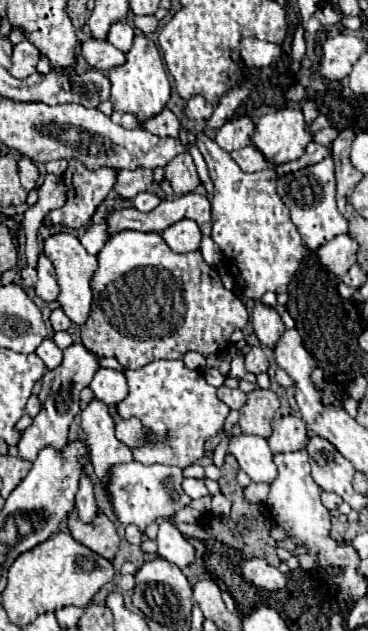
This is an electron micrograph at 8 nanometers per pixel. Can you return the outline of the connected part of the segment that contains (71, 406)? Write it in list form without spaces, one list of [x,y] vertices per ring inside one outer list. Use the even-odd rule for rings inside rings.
[[[75,343],[71,347],[67,347],[63,351],[63,363],[51,371],[47,371],[47,375],[41,379],[43,381],[43,389],[39,393],[39,401],[41,401],[41,411],[39,415],[33,419],[31,427],[27,427],[21,435],[21,441],[17,445],[17,457],[25,459],[25,461],[35,461],[37,453],[45,447],[53,447],[55,451],[63,451],[67,445],[67,433],[69,433],[69,425],[73,421],[73,417],[79,413],[79,393],[89,387],[93,375],[99,371],[99,357],[95,353],[91,353],[83,343]]]

